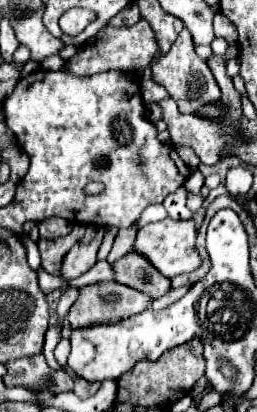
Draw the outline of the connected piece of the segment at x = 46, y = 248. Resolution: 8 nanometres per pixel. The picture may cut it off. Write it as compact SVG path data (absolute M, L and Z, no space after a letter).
M77 224L67 236L57 238L57 240L43 240L39 238L39 252L41 252L41 266L49 272L49 274L59 274L61 268L61 260L63 256L73 248L73 244L77 244L83 238L85 226Z

